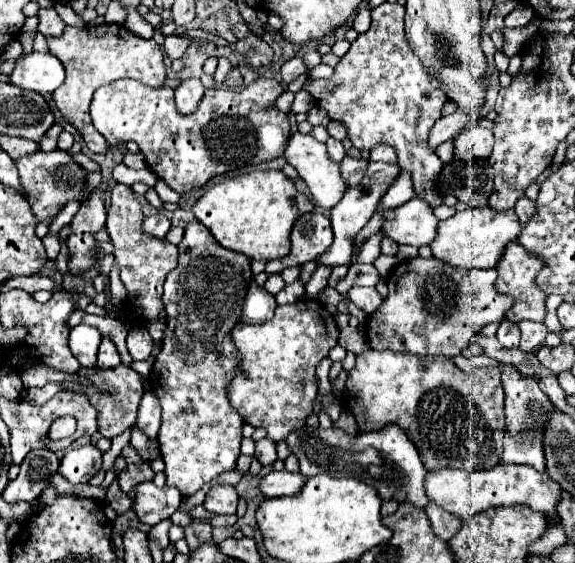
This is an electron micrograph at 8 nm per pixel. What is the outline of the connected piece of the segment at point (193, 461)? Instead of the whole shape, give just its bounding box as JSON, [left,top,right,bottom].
[148,221,252,497]

